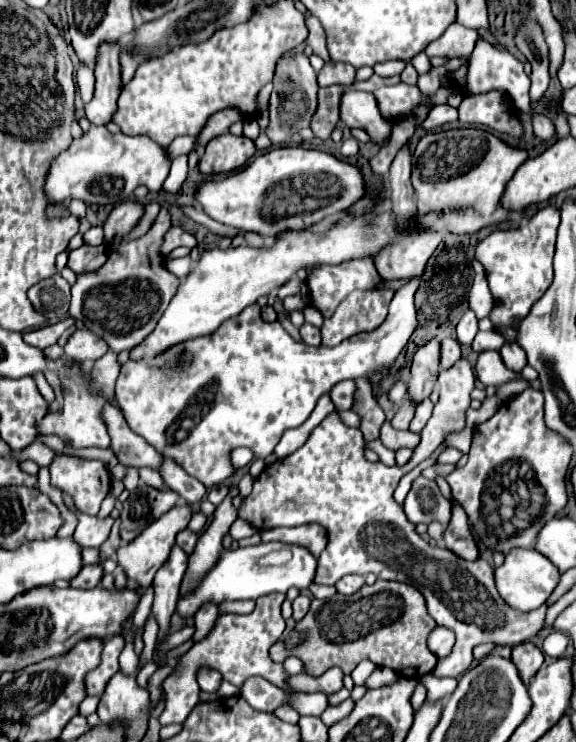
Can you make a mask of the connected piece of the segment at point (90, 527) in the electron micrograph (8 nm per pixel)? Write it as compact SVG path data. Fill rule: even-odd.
M62 493L62 499L64 499L64 505L76 515L78 519L78 525L76 525L76 531L74 531L74 539L82 545L82 547L100 547L108 535L110 535L110 529L112 529L112 523L114 519L112 517L92 517L92 515L84 515L76 509L74 501Z

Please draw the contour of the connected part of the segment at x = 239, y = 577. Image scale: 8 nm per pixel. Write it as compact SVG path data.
M260 543L256 547L238 547L234 551L224 551L218 565L204 577L200 587L188 597L178 601L178 613L190 617L204 601L220 603L224 599L258 599L270 593L286 593L290 587L306 589L316 575L318 557L302 545L286 543Z

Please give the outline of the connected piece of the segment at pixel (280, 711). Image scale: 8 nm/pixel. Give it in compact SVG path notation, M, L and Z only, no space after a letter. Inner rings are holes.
M288 705L279 707L274 711L274 714L280 720L292 724L297 724L300 718L300 715L292 707Z

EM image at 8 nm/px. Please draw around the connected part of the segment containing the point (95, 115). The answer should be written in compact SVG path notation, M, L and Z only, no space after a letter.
M104 45L100 49L100 63L94 69L96 91L94 99L86 105L86 119L92 125L108 125L116 113L116 99L122 89L120 55L116 45Z

